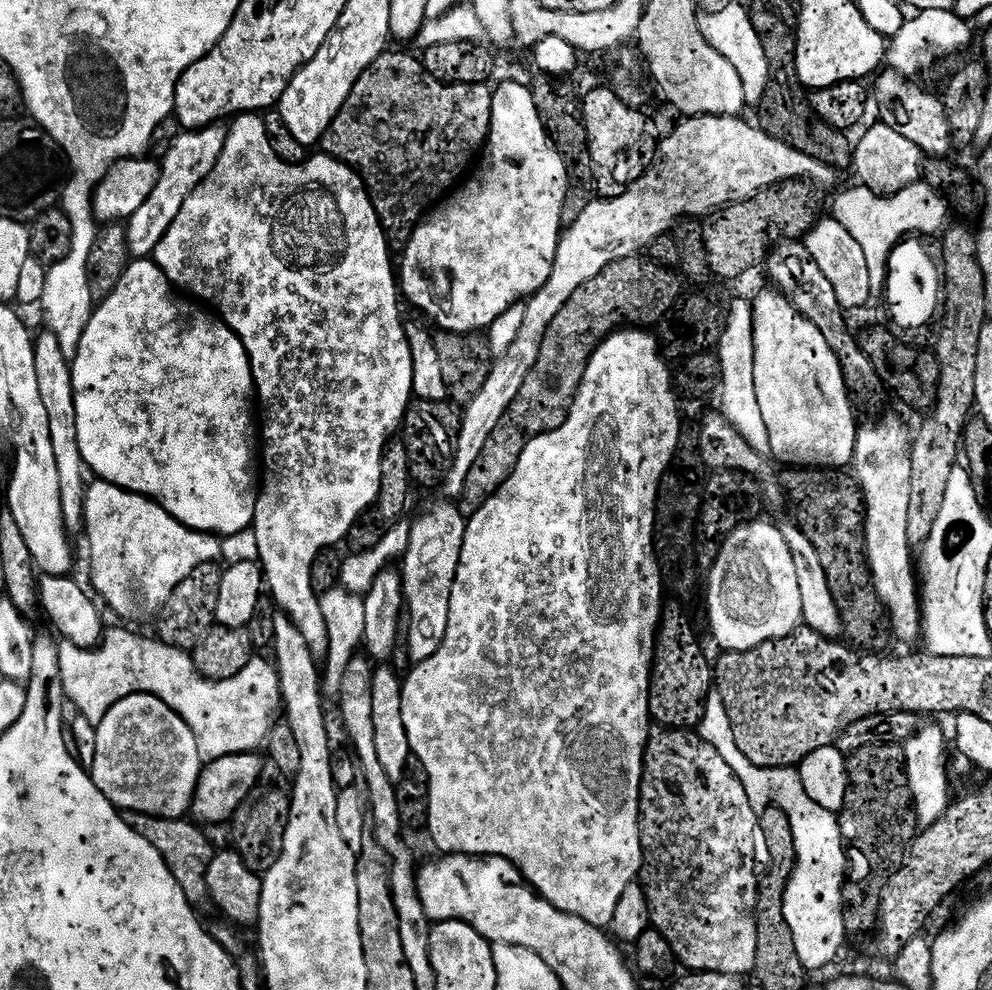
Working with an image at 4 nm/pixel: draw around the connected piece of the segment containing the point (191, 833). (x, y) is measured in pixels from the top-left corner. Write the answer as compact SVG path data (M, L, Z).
M128 812L126 819L135 832L142 834L142 838L146 838L146 842L150 842L150 846L154 846L158 854L162 854L166 866L170 866L178 886L182 886L188 901L193 906L208 904L210 899L207 888L207 868L214 855L214 844L212 840L208 841L208 836L204 833L207 831L199 823L188 818L171 820L146 813Z

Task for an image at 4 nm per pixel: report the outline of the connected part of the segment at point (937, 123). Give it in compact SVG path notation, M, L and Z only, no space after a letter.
M891 70L881 71L875 80L874 100L875 103L876 100L880 103L880 112L884 115L881 116L883 123L896 128L899 134L914 142L925 157L944 158L949 155L948 151L953 151L952 131L946 118L946 106L937 93L935 96L934 93L927 92L926 89L919 88L916 82L910 82L909 77Z

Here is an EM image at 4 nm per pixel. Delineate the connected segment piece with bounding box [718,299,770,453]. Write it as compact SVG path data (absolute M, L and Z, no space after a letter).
M746 299L736 300L726 312L724 333L718 345L720 364L727 373L728 387L723 395L727 405L730 423L736 427L738 434L750 442L756 452L767 453L770 446L770 434L766 430L766 421L762 419L762 409L756 405L754 390L754 326L752 325L752 305Z

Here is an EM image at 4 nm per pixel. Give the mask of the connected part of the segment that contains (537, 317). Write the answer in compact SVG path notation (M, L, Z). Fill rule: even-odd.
M689 116L681 119L681 124L661 139L658 144L656 163L644 173L638 182L634 182L621 194L611 198L596 198L593 204L588 204L576 216L572 225L563 229L560 245L556 251L556 261L550 270L550 278L537 290L524 304L526 318L522 318L522 326L510 342L510 346L493 363L492 373L486 378L486 386L478 390L478 398L466 405L460 421L460 433L456 443L456 457L452 468L444 478L442 491L445 497L459 497L460 491L466 486L466 474L482 458L482 450L486 450L486 442L494 434L498 422L510 410L510 406L518 398L522 385L526 383L538 362L538 354L543 350L543 342L546 338L546 330L550 330L550 322L554 322L556 311L561 305L570 302L574 294L590 278L598 278L606 266L618 262L627 256L635 256L643 253L643 248L651 249L661 236L671 233L677 222L685 218L704 218L709 214L715 214L730 204L737 204L754 194L758 194L767 188L774 188L778 184L785 184L788 180L805 180L813 185L832 184L838 176L837 169L829 164L818 162L806 154L802 154L791 144L785 142L779 136L772 136L755 123L747 124L740 116Z

